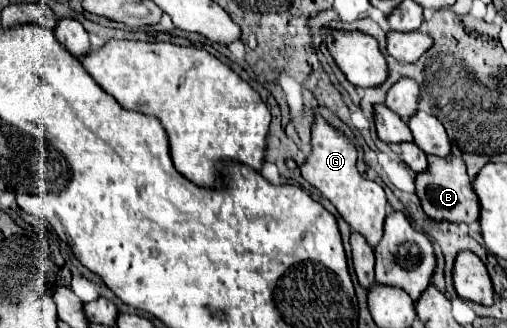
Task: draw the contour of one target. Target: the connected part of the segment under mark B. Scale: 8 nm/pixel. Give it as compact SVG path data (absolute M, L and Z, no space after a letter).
M429 156L429 170L425 174L417 174L417 196L423 204L423 210L433 220L447 222L479 222L479 198L471 188L471 178L467 176L467 168L463 160L457 156L437 158Z

